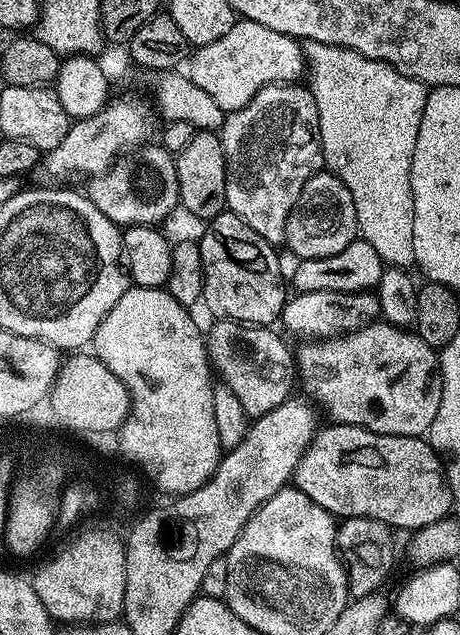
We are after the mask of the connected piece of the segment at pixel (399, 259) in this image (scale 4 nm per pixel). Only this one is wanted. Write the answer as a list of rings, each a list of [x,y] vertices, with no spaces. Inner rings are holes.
[[[308,43],[305,48],[305,68],[311,72],[309,87],[317,102],[319,119],[319,146],[321,160],[353,194],[353,206],[357,210],[359,236],[383,260],[384,265],[410,269],[415,263],[413,250],[413,190],[410,186],[410,167],[425,110],[428,85],[401,74],[393,66],[380,60],[365,58],[341,46]]]

